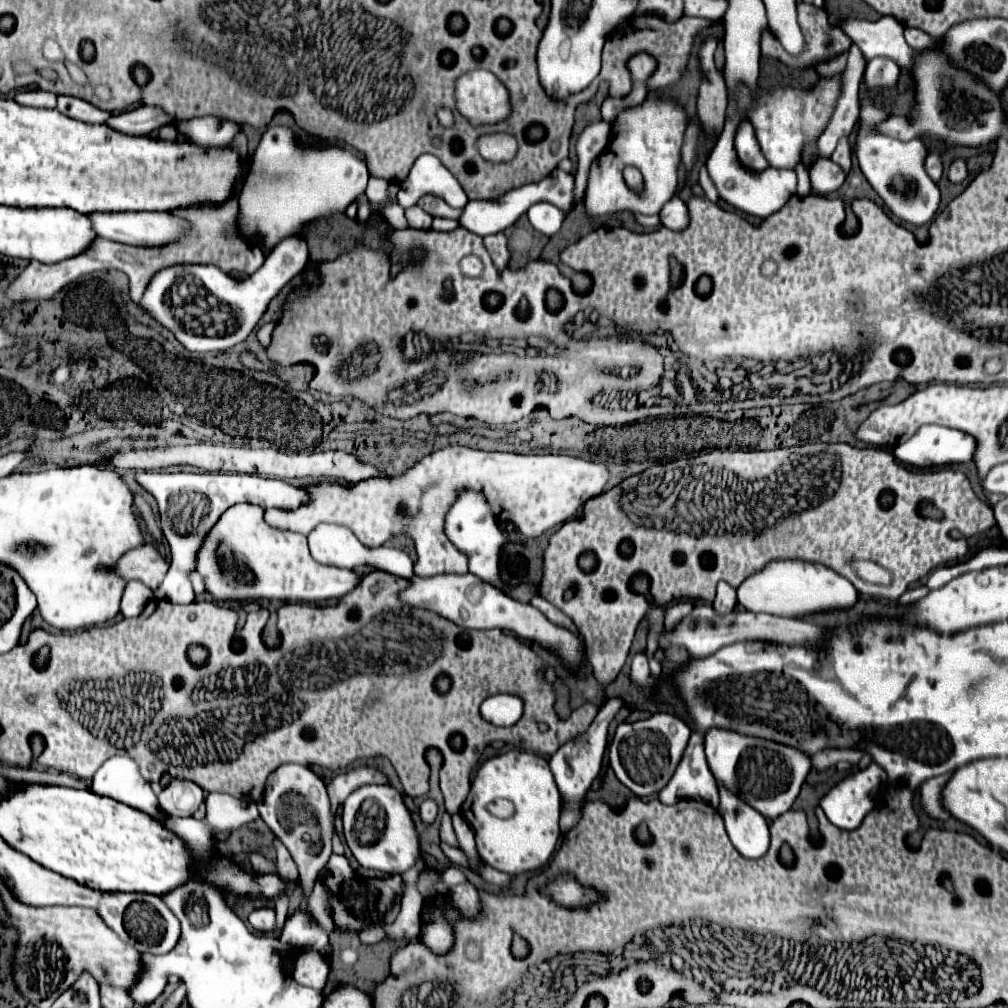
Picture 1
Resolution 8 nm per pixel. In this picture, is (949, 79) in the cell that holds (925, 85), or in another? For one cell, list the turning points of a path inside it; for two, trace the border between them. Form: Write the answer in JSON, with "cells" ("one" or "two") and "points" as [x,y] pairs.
{"cells":"one","points":[[937,81]]}

